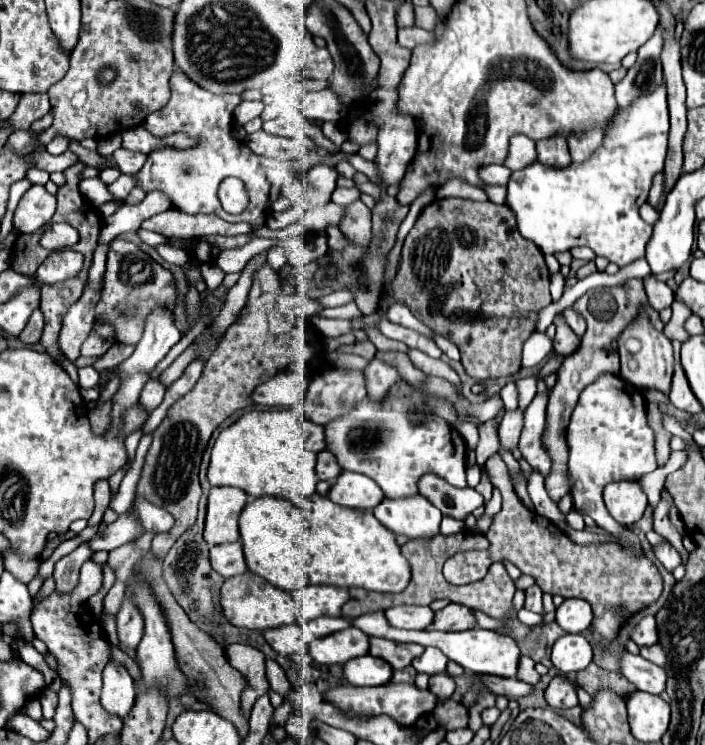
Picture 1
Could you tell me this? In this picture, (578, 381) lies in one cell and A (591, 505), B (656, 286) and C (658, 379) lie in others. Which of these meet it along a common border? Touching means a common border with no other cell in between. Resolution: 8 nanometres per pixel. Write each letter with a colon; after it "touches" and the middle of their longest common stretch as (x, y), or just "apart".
A: touches (569, 424)
B: touches (647, 297)
C: touches (634, 318)

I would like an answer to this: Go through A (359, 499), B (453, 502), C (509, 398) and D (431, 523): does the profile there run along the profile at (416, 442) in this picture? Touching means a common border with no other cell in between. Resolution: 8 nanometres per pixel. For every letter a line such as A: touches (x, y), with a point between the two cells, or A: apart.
A: touches (369, 477)
B: touches (439, 479)
C: touches (501, 400)
D: touches (401, 499)

